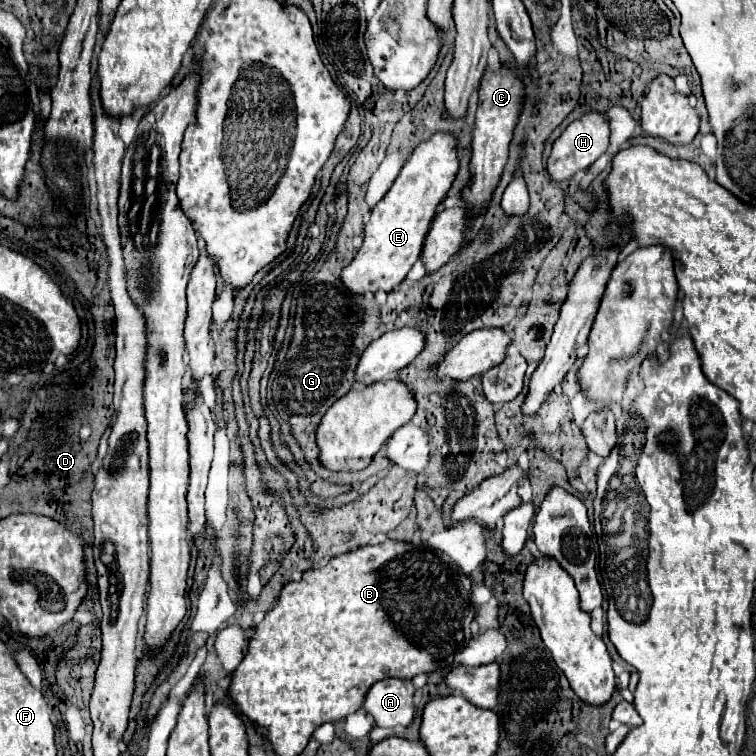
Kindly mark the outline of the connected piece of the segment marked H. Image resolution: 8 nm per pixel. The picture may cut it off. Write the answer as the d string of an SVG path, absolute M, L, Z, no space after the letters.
M588 112L580 120L574 120L552 146L552 154L548 158L548 174L554 180L562 182L562 180L572 178L576 172L590 168L606 152L606 148L610 144L608 136L610 136L608 120L600 112Z

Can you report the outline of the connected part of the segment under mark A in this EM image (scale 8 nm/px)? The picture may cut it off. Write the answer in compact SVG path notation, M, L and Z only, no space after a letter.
M384 678L370 688L364 700L364 710L374 716L376 726L380 728L408 726L416 714L412 702L414 692L416 688L410 680Z

